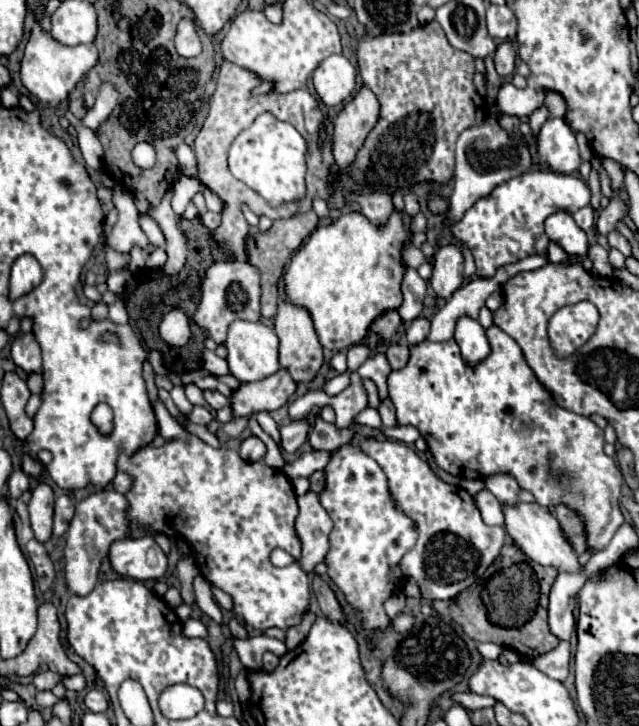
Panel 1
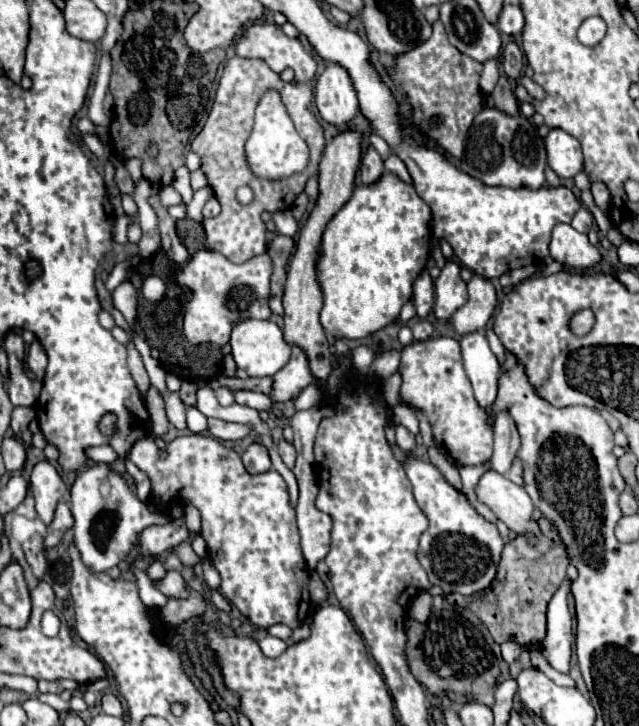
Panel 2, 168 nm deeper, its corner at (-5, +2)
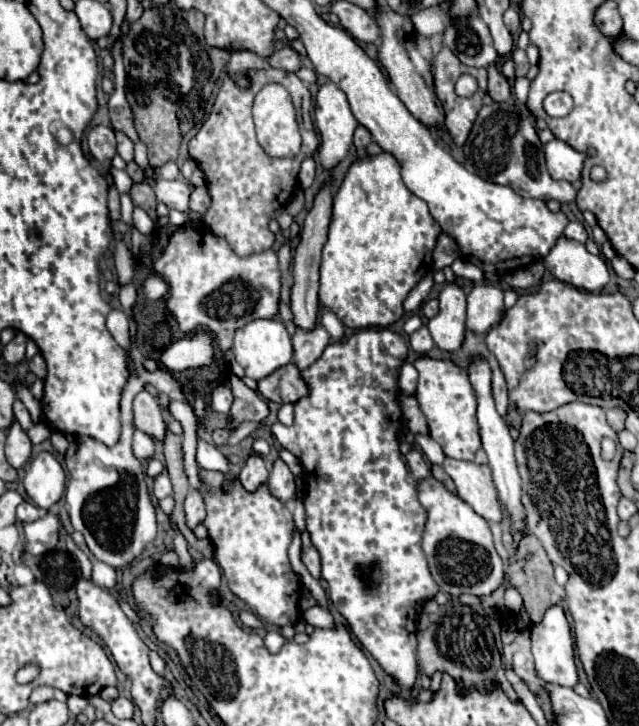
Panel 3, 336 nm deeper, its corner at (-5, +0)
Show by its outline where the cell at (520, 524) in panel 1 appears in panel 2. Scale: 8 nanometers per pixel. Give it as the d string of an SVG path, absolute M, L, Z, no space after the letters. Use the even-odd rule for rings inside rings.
M487 470L479 478L475 494L477 500L487 504L509 530L525 536L533 536L533 532L537 532L537 522L531 520L533 502L529 494L507 476Z

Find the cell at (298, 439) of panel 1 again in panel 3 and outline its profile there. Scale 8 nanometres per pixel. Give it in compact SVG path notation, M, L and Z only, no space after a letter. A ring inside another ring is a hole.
M281 458L275 460L275 466L273 466L273 472L267 480L267 486L271 488L273 496L277 496L283 502L295 498L295 476Z

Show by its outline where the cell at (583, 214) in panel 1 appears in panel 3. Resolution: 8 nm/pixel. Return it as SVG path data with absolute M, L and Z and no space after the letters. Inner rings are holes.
M569 222L569 226L565 228L565 236L567 238L573 238L573 240L579 240L579 242L585 242L587 240L587 230L583 226L583 222Z

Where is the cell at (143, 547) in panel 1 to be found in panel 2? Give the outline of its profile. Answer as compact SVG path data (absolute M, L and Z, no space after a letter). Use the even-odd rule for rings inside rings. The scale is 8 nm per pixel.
M183 514L179 518L169 520L167 524L155 524L145 528L145 532L141 532L139 536L139 544L141 544L141 556L159 556L167 550L173 550L177 544L181 544L183 540L189 540L191 534L185 526Z

